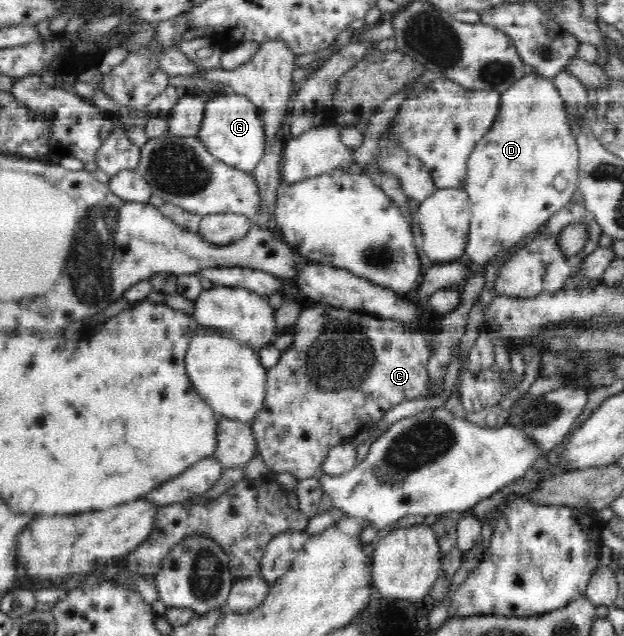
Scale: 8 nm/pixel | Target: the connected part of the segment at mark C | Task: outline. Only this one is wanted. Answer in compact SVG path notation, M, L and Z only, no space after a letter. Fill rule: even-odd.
M316 303L300 312L292 338L290 349L267 370L263 411L252 420L257 451L272 473L291 473L298 480L319 479L324 474L324 458L335 445L348 443L362 425L379 421L398 403L428 395L430 338L426 332L412 330L406 322Z

